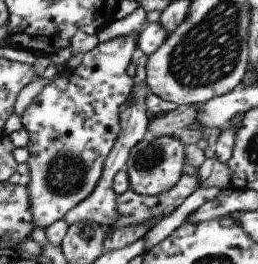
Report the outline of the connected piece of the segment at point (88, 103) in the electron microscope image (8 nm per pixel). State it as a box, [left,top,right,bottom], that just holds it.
[20,36,138,229]

